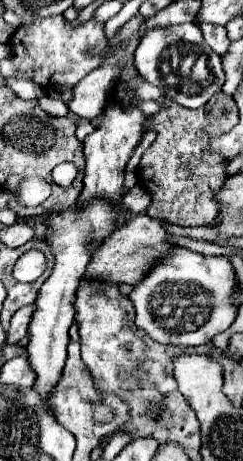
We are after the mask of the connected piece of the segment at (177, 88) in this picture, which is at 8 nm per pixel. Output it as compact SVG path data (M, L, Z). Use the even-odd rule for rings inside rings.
M182 23L174 27L154 27L146 31L136 49L136 69L152 85L160 87L164 95L188 109L202 107L224 85L224 71L220 55L214 55L196 23Z

